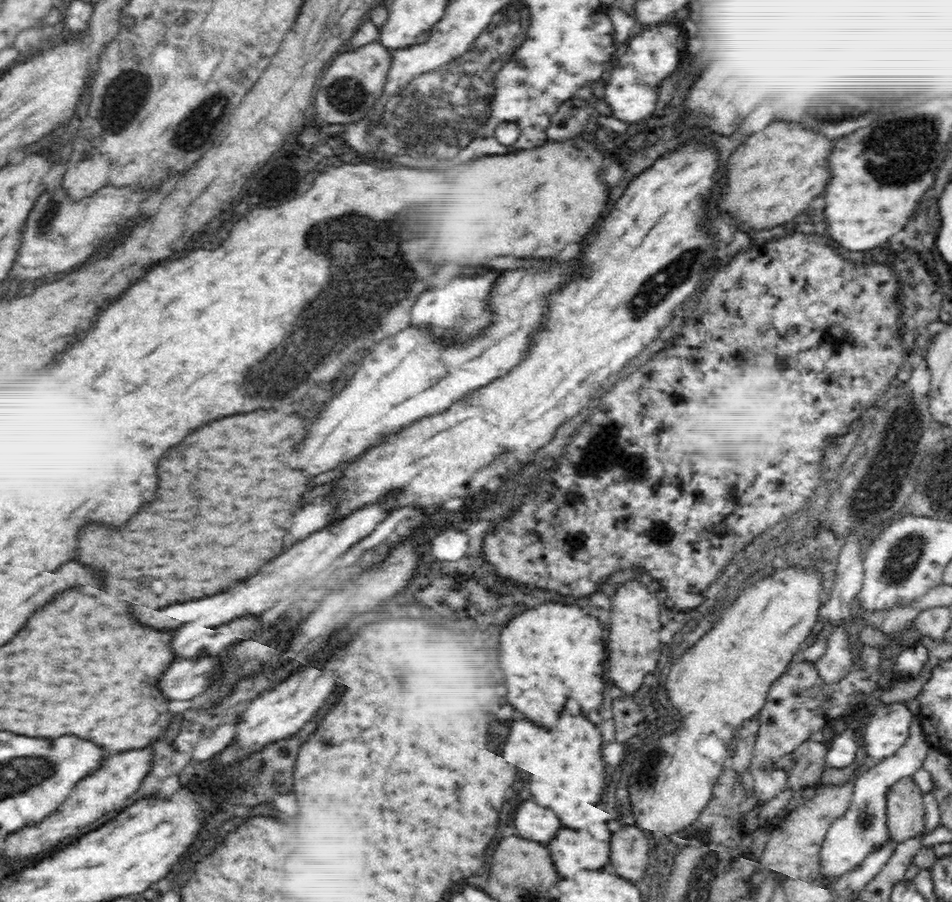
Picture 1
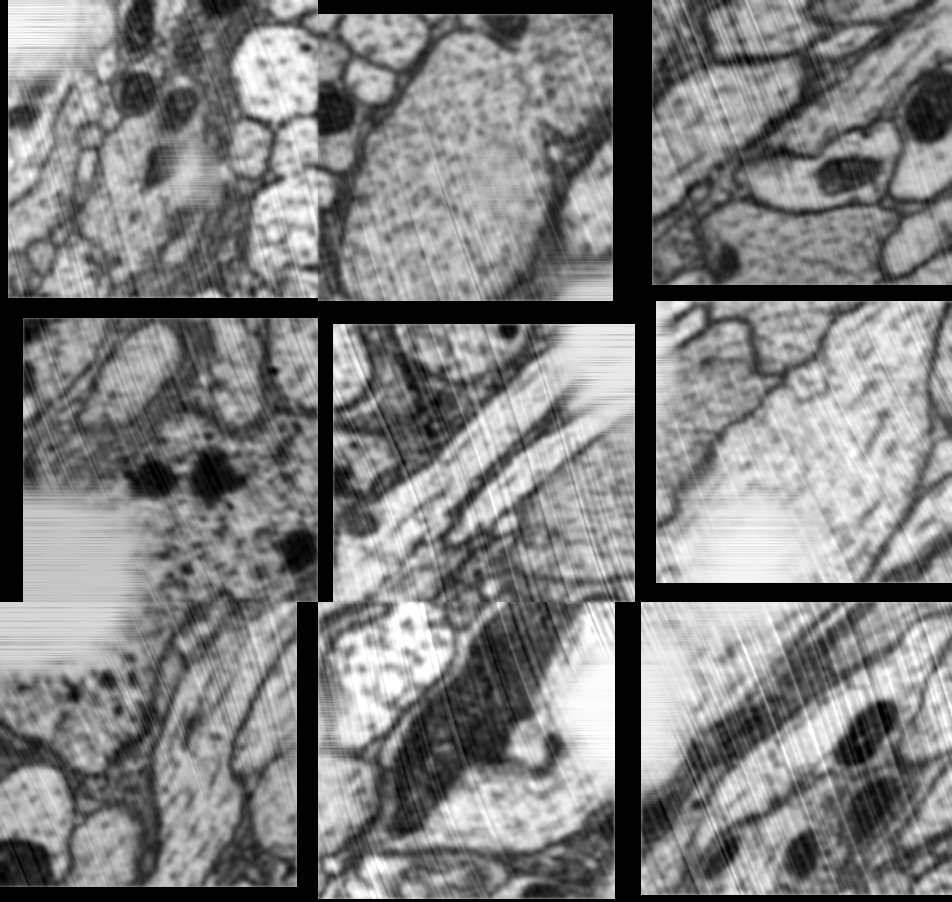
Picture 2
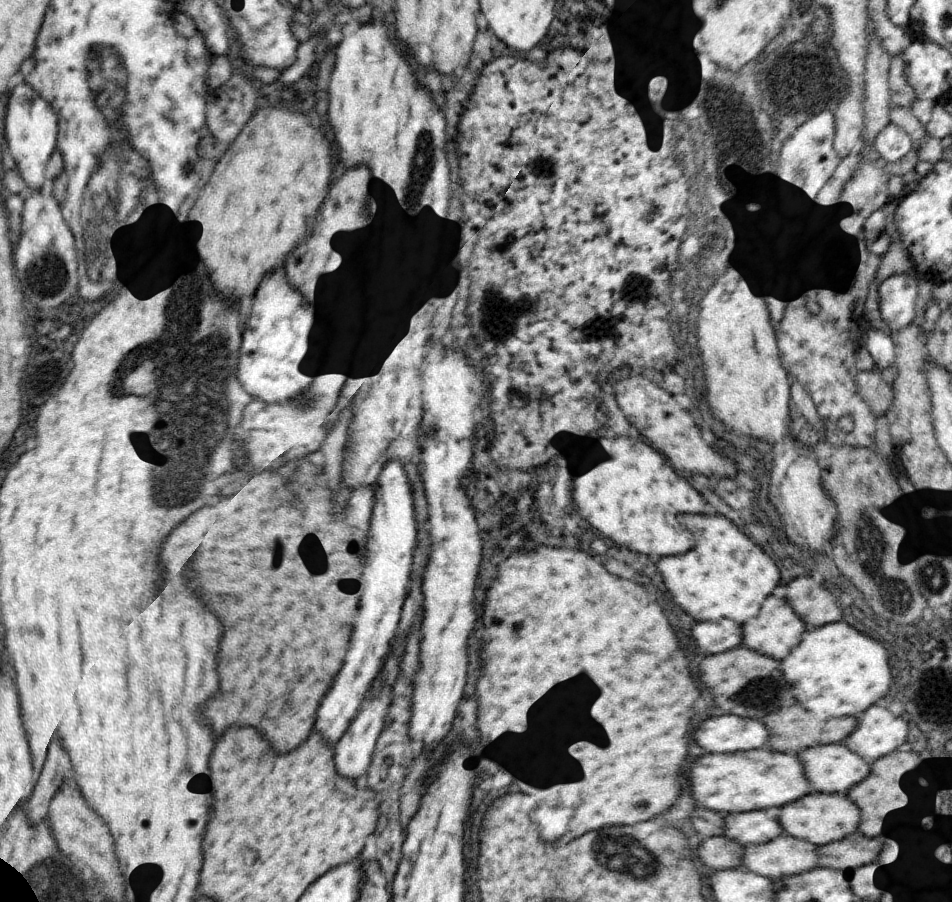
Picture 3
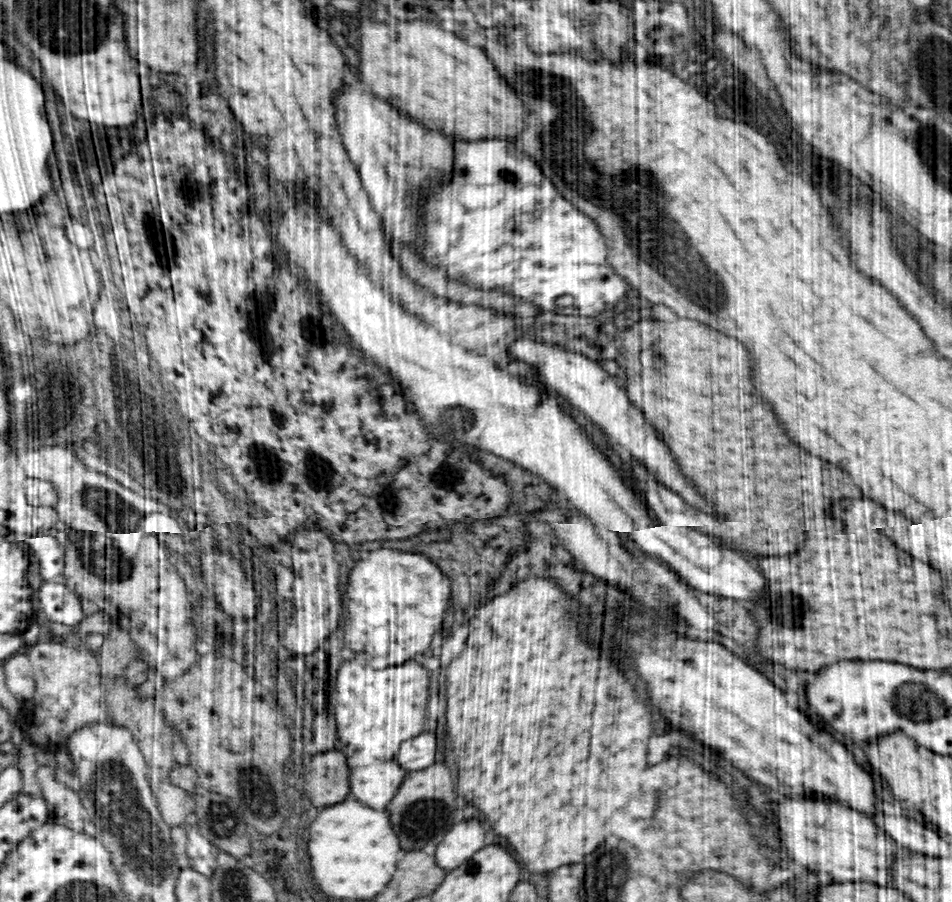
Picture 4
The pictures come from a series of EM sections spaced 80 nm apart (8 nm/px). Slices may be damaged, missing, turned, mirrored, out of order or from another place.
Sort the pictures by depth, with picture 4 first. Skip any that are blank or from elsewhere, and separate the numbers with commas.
4, 2, 3, 1

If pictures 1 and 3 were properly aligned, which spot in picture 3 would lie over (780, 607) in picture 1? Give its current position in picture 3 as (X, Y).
(733, 298)

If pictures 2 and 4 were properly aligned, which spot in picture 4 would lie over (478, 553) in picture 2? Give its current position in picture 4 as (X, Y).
(593, 351)

